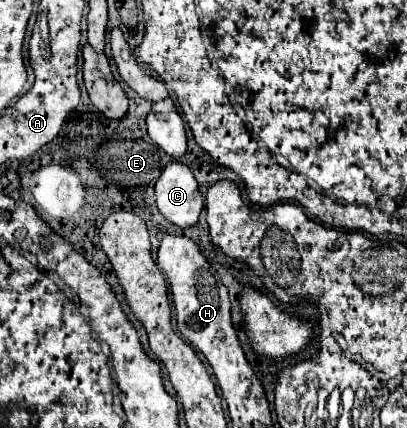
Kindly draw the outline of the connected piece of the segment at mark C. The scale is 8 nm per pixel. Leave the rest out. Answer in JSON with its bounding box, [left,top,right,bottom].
[155,162,203,228]

